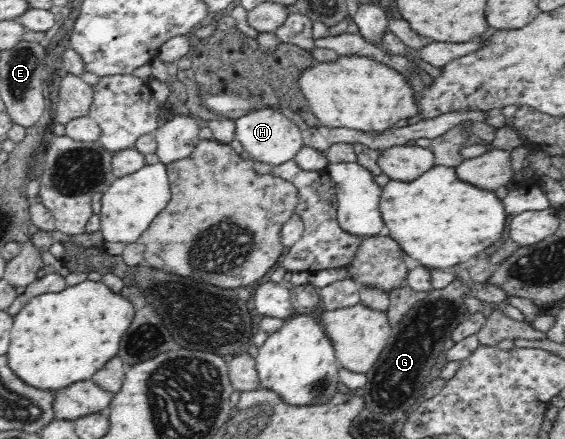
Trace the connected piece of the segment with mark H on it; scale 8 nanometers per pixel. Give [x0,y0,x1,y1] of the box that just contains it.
[234,110,303,166]

